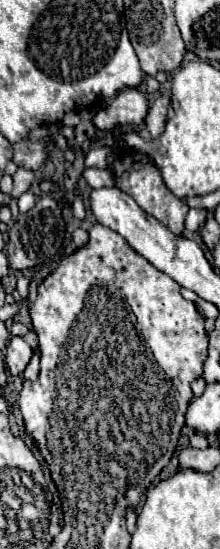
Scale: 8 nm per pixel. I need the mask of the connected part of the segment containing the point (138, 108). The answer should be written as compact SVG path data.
M126 88L118 98L94 116L94 126L110 130L118 124L140 126L148 114L148 96L140 88Z

